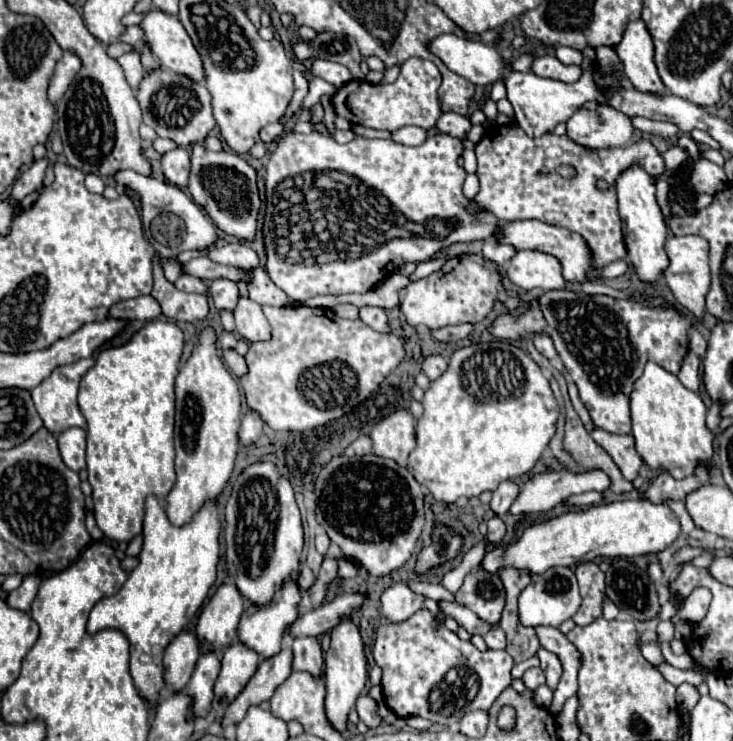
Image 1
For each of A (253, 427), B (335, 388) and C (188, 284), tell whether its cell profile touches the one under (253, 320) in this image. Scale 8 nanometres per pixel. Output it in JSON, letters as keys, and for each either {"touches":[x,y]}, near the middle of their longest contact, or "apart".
{"A":"apart","B":{"touches":[269,327]},"C":"apart"}

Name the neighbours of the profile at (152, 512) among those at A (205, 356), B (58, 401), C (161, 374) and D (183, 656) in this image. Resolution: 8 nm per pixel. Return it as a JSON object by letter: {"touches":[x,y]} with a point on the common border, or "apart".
{"A":{"touches":[190,519]},"B":"apart","C":{"touches":[144,508]},"D":{"touches":[163,656]}}

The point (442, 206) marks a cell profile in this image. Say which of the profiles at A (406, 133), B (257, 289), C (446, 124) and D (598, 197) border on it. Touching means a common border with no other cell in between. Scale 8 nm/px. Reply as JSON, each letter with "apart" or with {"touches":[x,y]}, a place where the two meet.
{"A":{"touches":[408,145]},"B":{"touches":[279,288]},"C":{"touches":[451,136]},"D":{"touches":[487,211]}}

